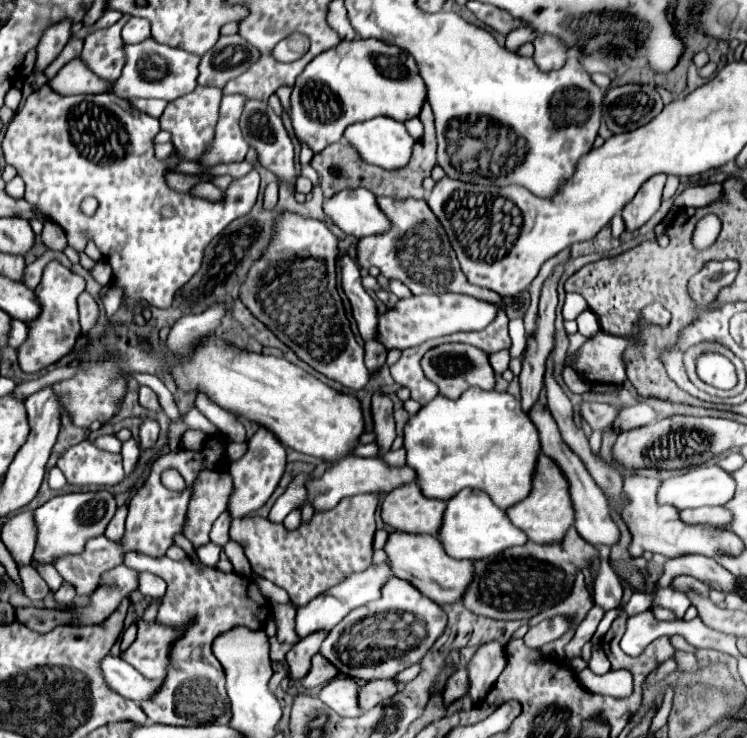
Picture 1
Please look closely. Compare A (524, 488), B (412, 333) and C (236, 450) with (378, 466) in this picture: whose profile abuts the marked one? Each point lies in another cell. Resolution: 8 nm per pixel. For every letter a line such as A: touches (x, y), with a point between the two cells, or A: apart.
A: touches (415, 471)
B: apart
C: apart

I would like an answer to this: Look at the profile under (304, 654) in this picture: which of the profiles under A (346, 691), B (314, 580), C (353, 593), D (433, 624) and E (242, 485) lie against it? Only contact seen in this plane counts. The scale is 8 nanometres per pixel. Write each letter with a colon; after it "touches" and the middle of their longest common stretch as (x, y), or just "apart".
A: apart
B: apart
C: touches (313, 632)
D: touches (321, 642)
E: apart

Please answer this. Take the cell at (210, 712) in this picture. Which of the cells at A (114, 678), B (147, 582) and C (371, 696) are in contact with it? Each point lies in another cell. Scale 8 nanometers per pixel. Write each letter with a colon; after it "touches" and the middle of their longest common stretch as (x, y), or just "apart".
A: touches (152, 693)
B: touches (159, 577)
C: apart

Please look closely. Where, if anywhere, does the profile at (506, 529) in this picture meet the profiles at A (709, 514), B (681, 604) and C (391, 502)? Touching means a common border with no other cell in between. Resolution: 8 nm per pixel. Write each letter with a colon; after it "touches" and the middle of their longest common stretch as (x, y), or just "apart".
A: apart
B: apart
C: touches (443, 518)

